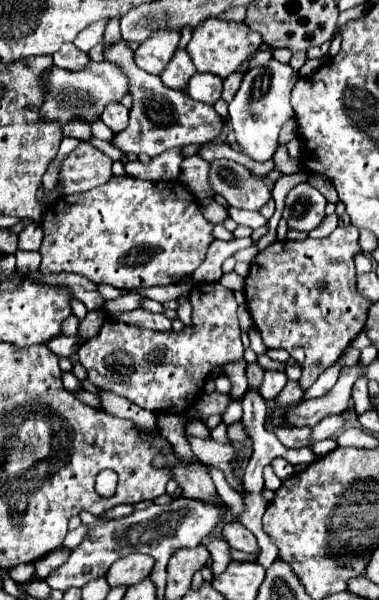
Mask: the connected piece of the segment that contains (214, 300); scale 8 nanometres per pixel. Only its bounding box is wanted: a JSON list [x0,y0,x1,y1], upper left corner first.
[78,283,244,415]

